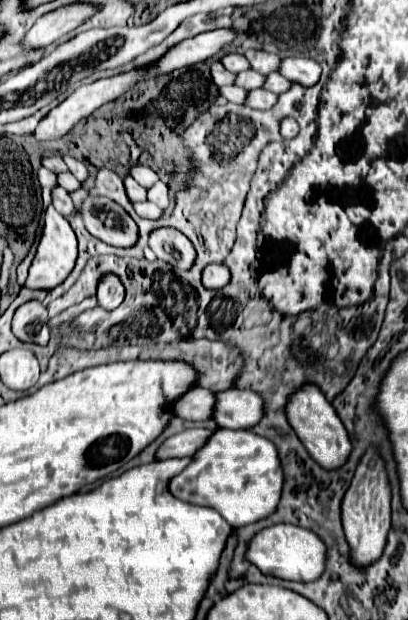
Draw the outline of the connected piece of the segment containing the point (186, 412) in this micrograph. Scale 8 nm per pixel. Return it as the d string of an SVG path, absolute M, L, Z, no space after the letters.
M201 387L185 391L171 405L171 413L185 421L207 421L211 419L209 411L213 411L213 391Z

